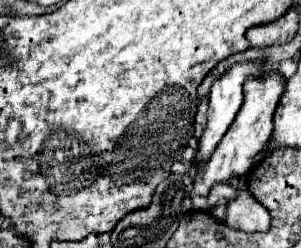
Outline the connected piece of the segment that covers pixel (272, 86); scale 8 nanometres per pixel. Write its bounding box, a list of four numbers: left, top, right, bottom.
[192,72,284,212]

